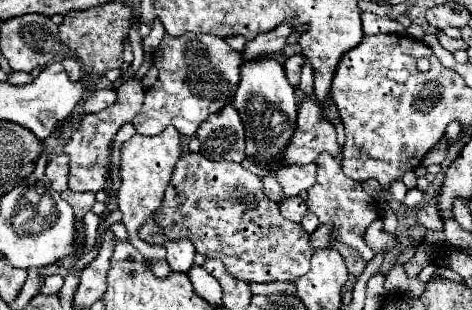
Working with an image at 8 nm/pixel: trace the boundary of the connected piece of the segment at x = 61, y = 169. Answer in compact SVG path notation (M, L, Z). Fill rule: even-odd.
M58 154L58 156L50 158L48 166L46 166L46 176L50 180L52 190L64 192L68 188L68 156Z

